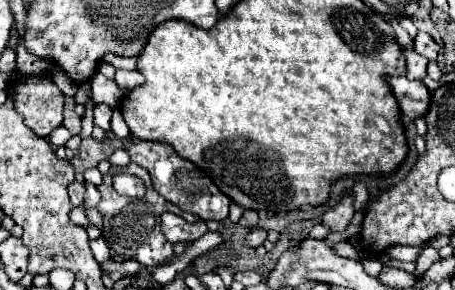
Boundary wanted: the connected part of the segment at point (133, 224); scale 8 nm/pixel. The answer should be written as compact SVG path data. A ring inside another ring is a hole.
M130 163L126 167L110 167L110 171L104 175L104 183L98 187L98 191L102 195L102 201L96 207L102 213L102 237L108 241L110 249L114 251L114 255L118 259L120 257L130 257L130 259L136 259L138 263L146 265L148 269L164 265L172 257L172 243L168 243L164 233L160 231L160 215L162 213L166 213L166 211L178 213L188 223L196 223L200 219L194 213L186 213L186 211L178 209L176 205L168 203L164 197L160 197L160 193L152 187L150 175L142 167L138 167L134 163ZM118 173L130 173L130 175L140 177L142 183L146 185L146 195L140 197L140 199L138 197L122 197L122 195L118 195L114 191L114 187L112 187L112 177L118 175Z

